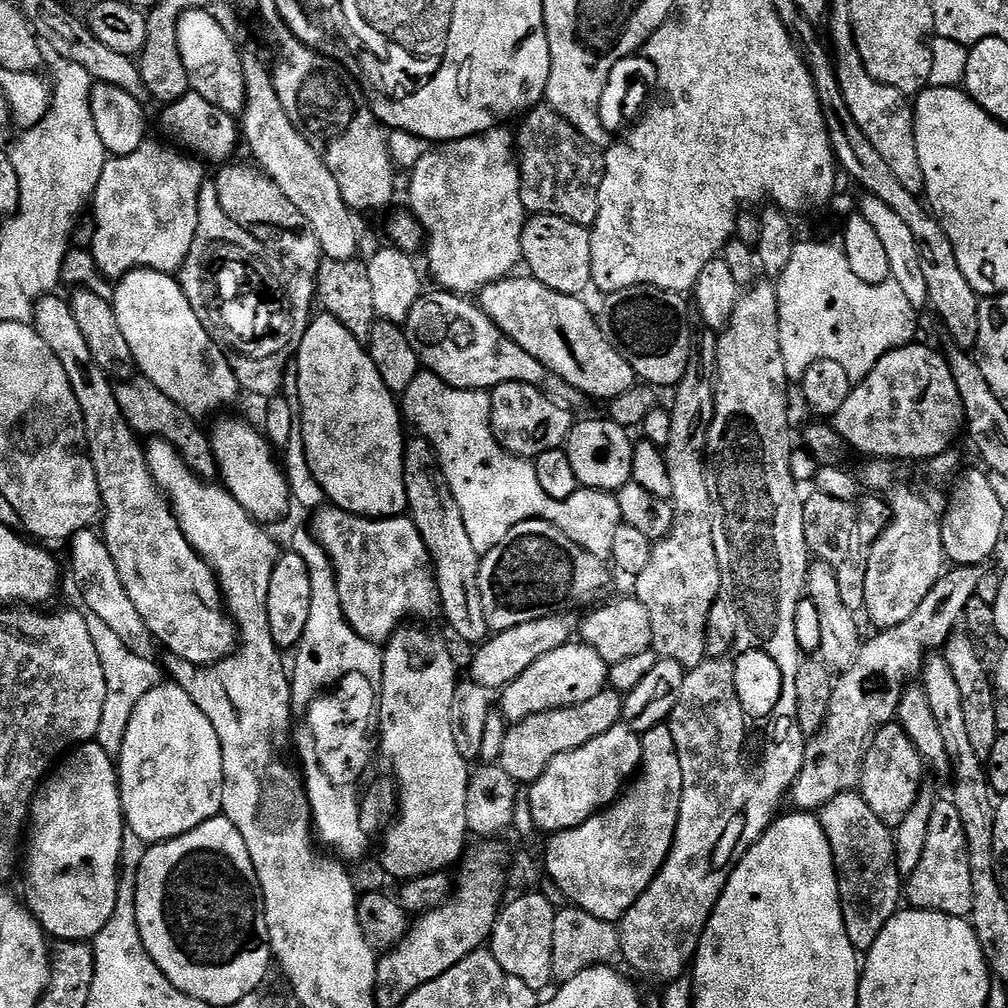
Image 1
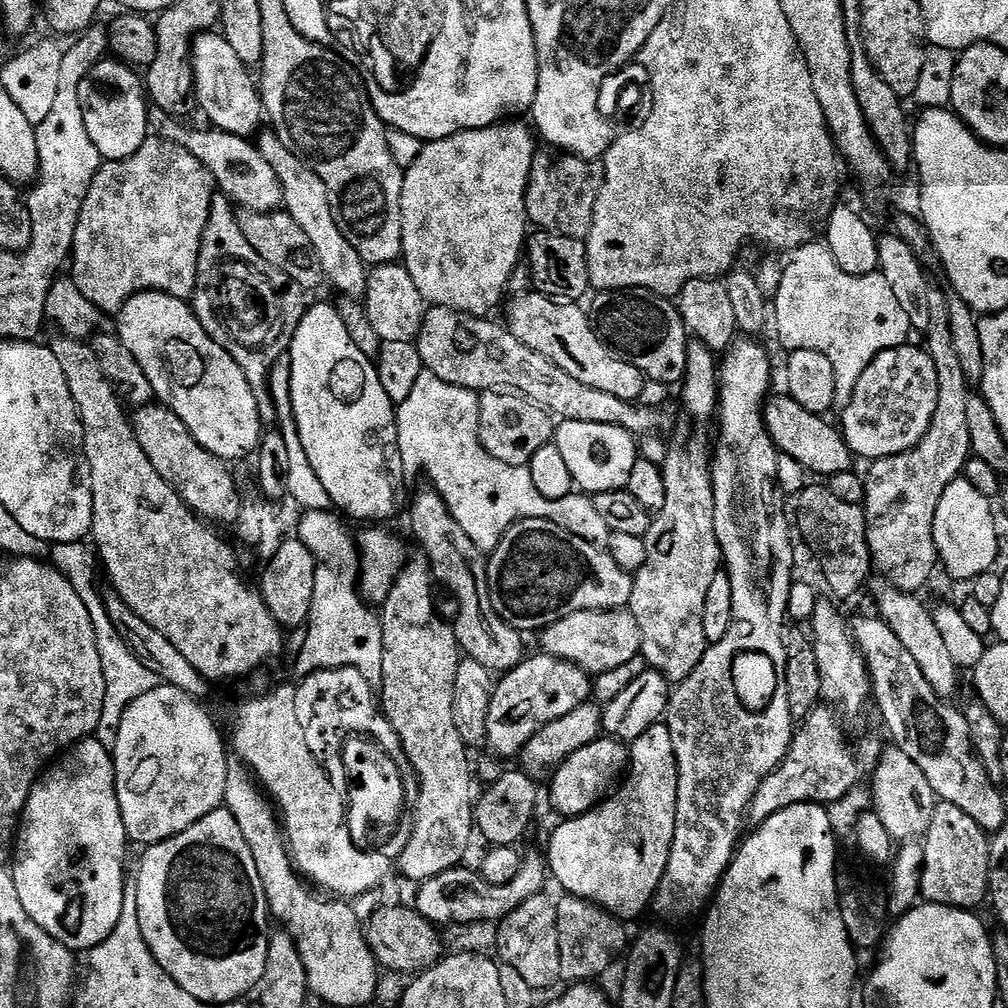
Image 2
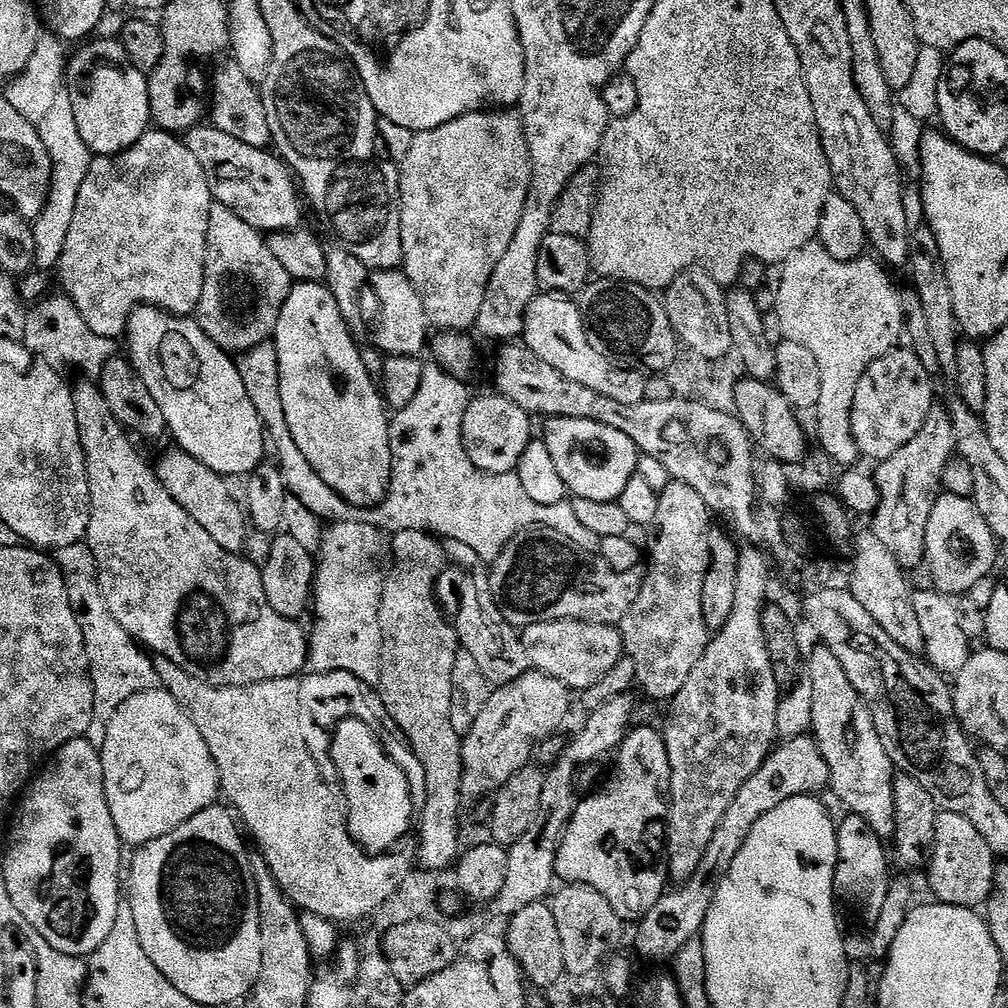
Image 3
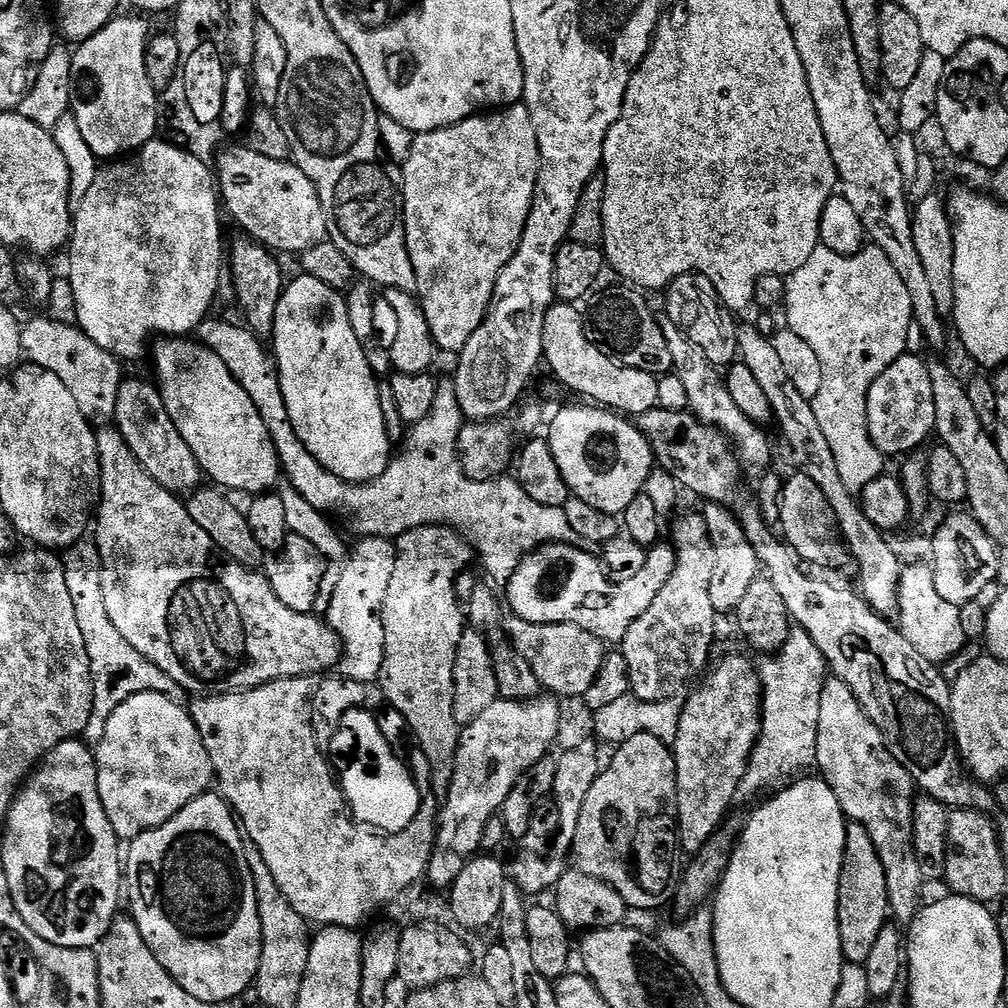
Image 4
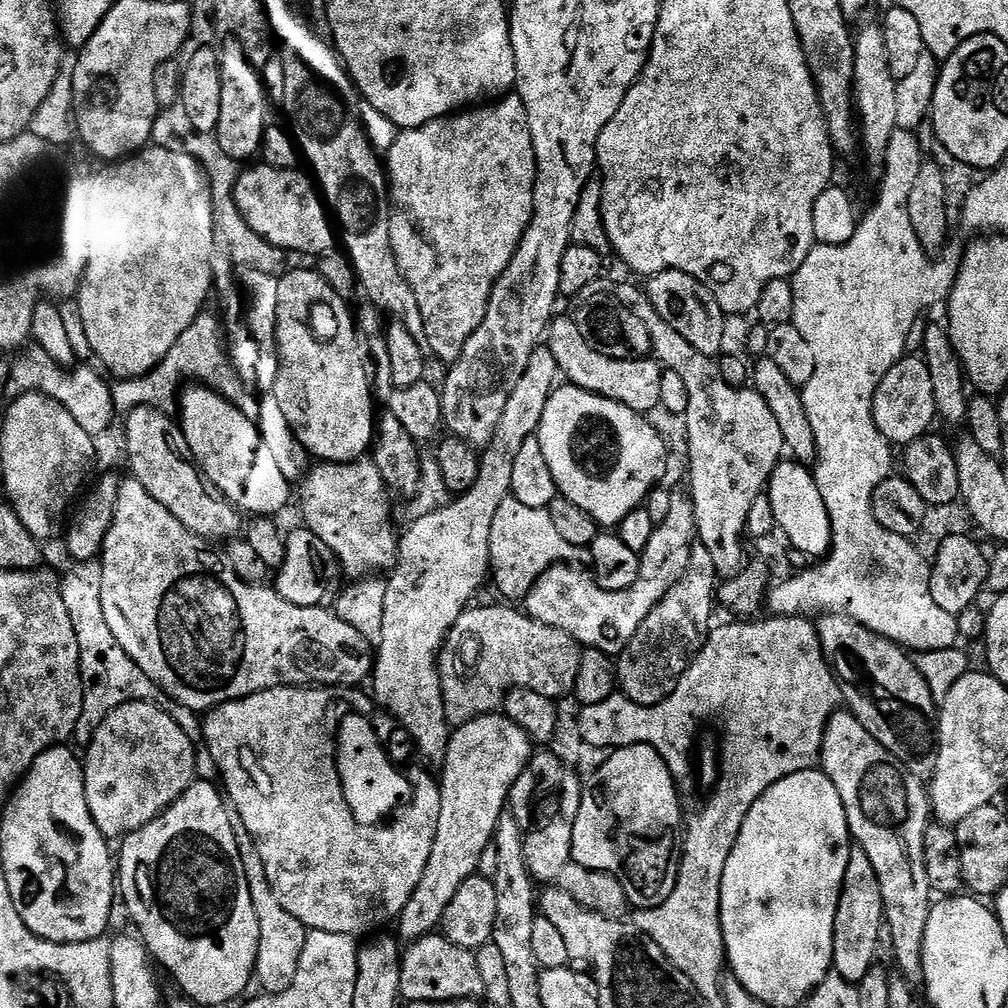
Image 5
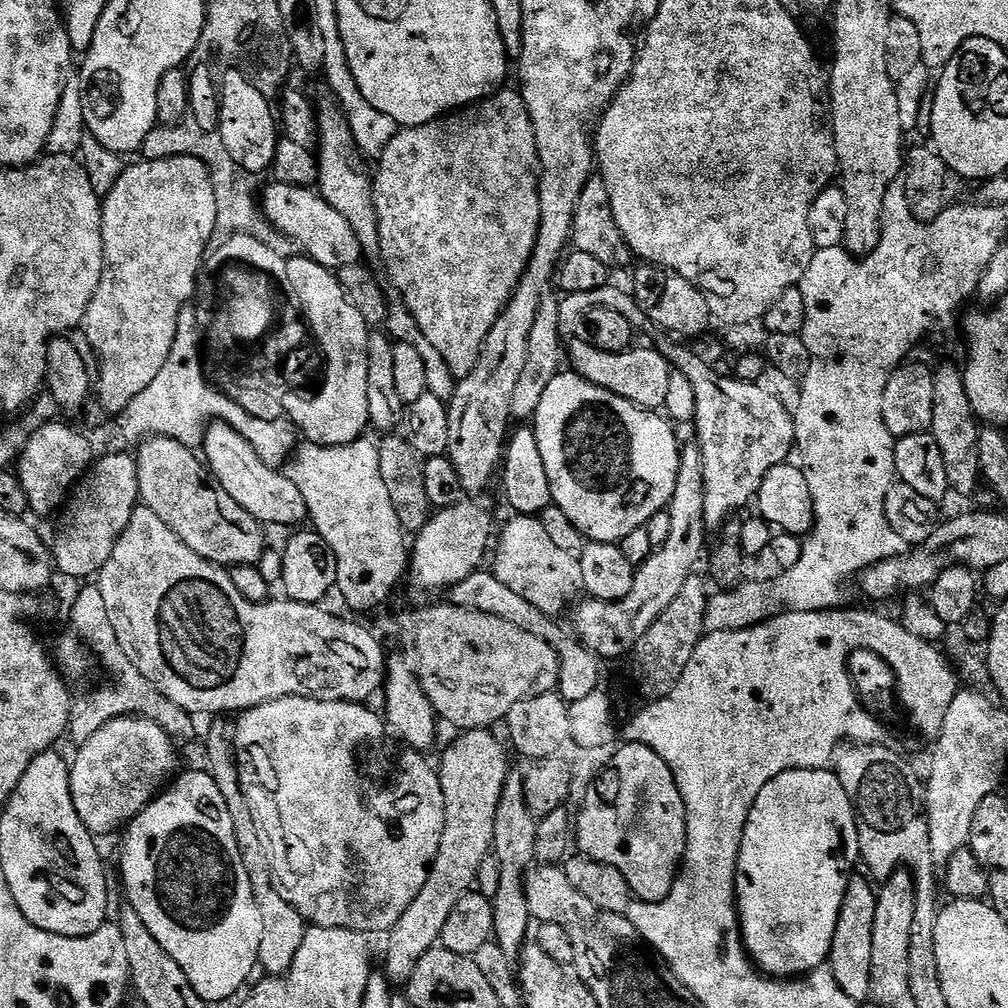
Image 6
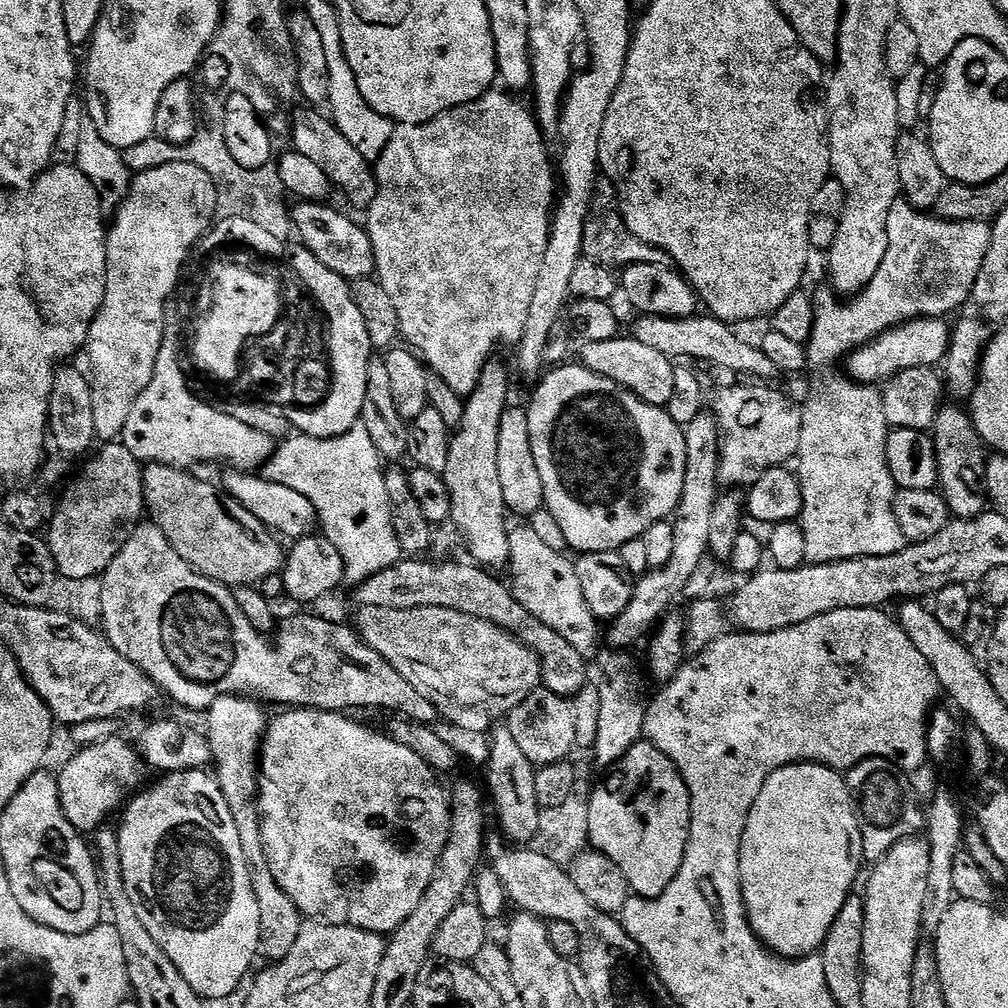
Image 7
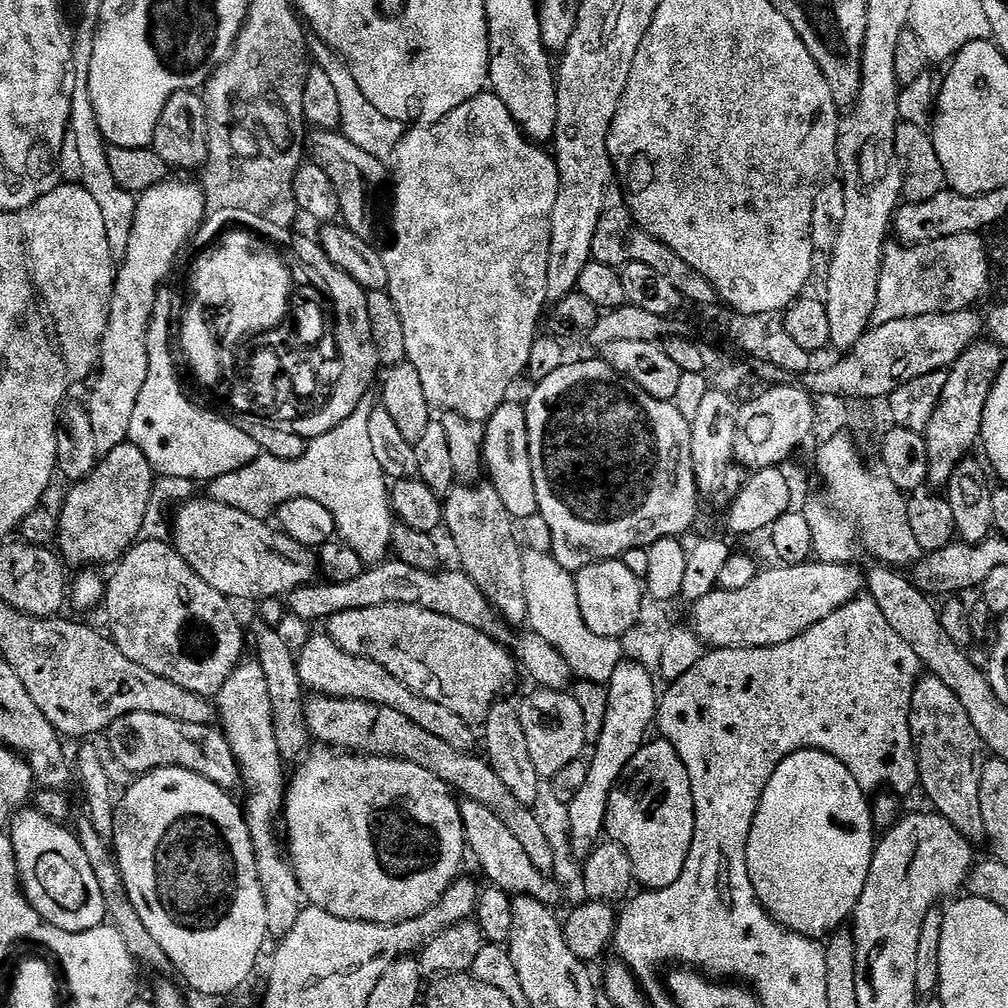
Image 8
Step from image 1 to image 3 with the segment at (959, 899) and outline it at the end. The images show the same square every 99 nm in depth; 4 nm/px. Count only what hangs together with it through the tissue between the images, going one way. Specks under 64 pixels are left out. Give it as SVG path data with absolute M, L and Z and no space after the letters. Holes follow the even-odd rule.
M941 811L936 817L936 845L926 869L928 884L937 901L950 906L962 906L973 910L987 905L998 857L990 850L986 838L974 826L974 822L962 818L962 814Z

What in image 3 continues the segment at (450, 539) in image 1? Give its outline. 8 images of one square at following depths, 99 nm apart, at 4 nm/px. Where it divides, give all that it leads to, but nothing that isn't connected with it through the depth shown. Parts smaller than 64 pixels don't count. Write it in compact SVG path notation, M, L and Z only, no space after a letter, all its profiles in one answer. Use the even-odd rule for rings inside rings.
M444 540L443 545L447 563L465 572L464 581L460 584L460 609L456 612L456 620L454 619L459 647L466 654L471 654L474 662L478 662L478 670L486 674L489 685L501 688L522 678L532 668L532 663L523 635L510 622L506 622L502 610L498 610L494 590L488 581L489 565L478 558L478 554L470 550L470 546L462 546L462 542Z

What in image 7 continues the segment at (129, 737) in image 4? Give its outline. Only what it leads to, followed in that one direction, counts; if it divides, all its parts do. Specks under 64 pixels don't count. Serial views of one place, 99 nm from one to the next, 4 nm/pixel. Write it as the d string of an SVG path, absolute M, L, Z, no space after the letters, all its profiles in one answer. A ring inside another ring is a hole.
M116 734L109 735L108 739L99 740L96 744L81 747L77 752L80 753L61 772L58 772L63 792L60 805L77 832L92 834L107 821L104 819L111 812L119 813L129 797L141 791L145 781L143 782L144 776L140 772L131 776L132 768L123 760L123 756L137 755L137 745L127 744Z

